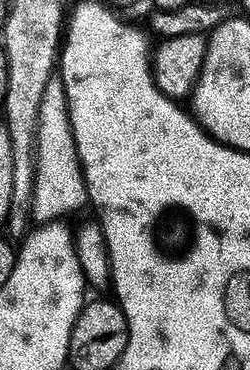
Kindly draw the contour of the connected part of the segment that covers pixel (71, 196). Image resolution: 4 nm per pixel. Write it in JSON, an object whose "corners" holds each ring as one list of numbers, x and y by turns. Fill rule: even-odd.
{"corners":[[61,78,51,79,40,105,35,152,33,205,31,216,40,225,62,221,89,204,86,178,71,133,66,90]]}

